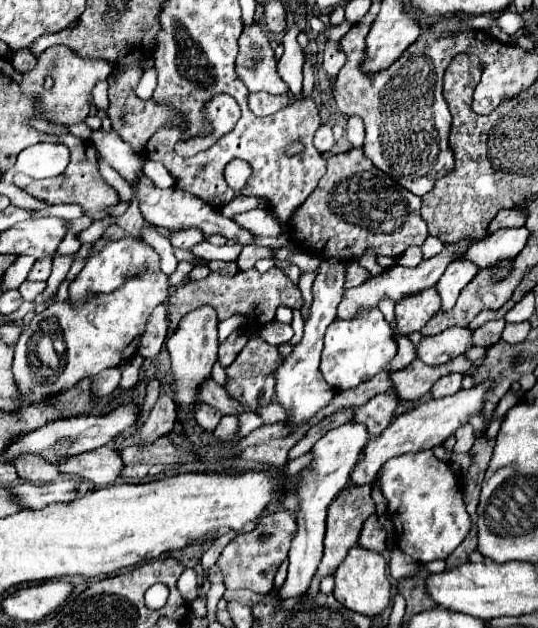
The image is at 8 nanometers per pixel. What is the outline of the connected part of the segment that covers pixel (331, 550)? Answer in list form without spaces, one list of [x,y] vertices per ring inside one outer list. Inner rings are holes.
[[[350,485],[346,487],[336,499],[334,503],[330,503],[328,507],[328,517],[326,517],[326,537],[324,537],[324,557],[322,563],[318,567],[318,573],[315,574],[308,592],[304,597],[282,599],[279,603],[279,609],[291,609],[300,604],[305,597],[315,598],[320,589],[320,579],[334,575],[334,571],[338,569],[338,565],[346,559],[348,549],[358,545],[358,537],[362,531],[362,525],[366,521],[366,517],[370,517],[374,513],[374,501],[370,497],[370,485]]]

